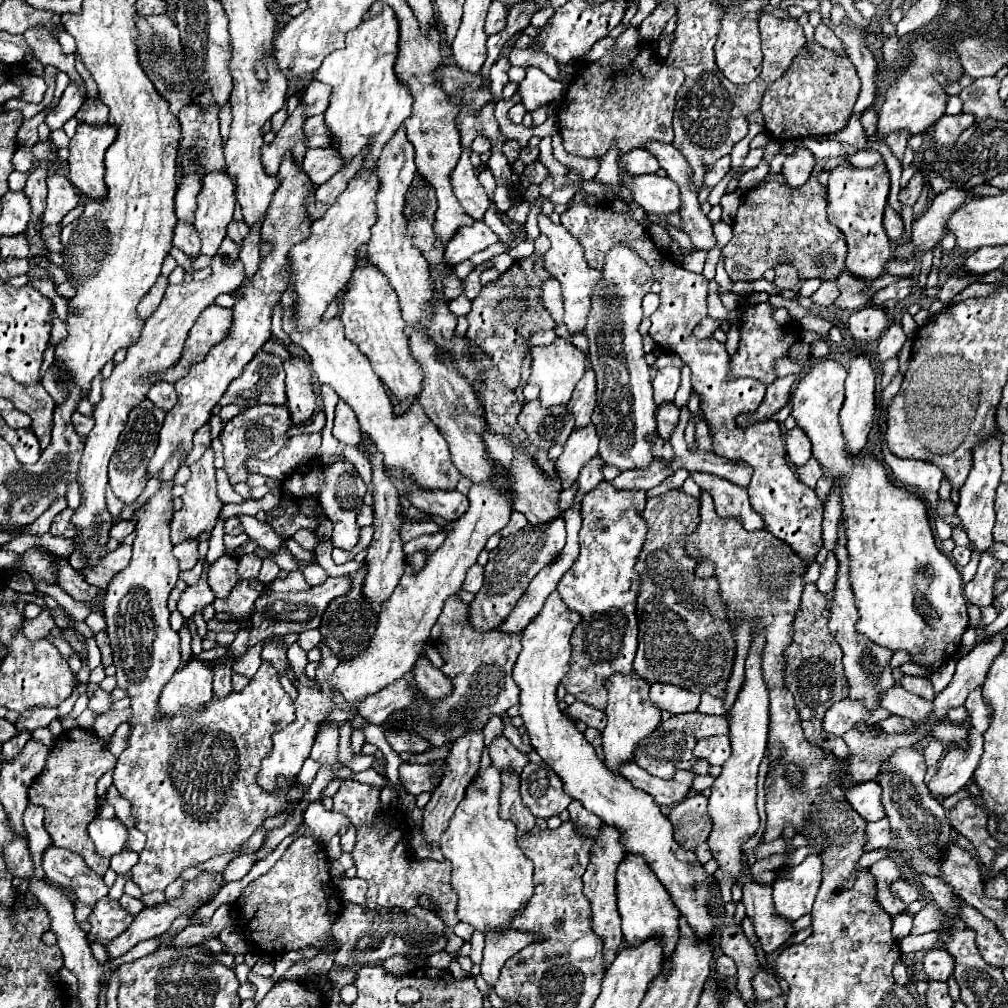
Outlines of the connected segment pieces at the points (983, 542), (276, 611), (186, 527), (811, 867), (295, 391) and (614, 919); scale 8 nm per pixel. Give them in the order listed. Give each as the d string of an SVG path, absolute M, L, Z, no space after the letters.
M993 434L993 438L985 440L985 444L977 444L973 450L973 468L969 472L969 480L965 480L965 488L961 490L961 500L957 506L957 516L963 524L963 530L969 536L969 542L975 552L987 552L993 544L993 524L995 524L995 512L993 512L993 502L995 502L995 490L999 486L1001 478L1001 460L999 460L999 450L1001 450L1001 440L999 434Z
M337 576L327 578L319 586L311 586L303 592L263 592L255 600L255 612L251 616L251 630L249 630L249 646L255 646L257 642L265 640L265 636L271 634L299 634L311 628L319 628L321 616L329 604L329 600L345 594L351 588L349 576Z
M207 450L201 460L197 460L195 464L189 466L191 470L191 478L189 482L185 484L185 494L181 496L183 500L183 508L173 512L173 518L171 518L171 542L173 544L179 544L179 542L185 542L187 538L191 536L199 536L201 532L205 530L211 530L219 518L219 510L221 510L221 500L217 498L217 492L215 492L215 454L213 450Z
M817 854L807 856L799 866L789 868L787 878L773 882L773 904L775 912L795 922L811 912L813 900L821 884L821 860Z
M293 356L291 360L285 362L285 372L287 372L287 408L291 412L293 424L311 420L313 412L315 412L315 390L313 390L313 382L311 382L311 370L309 366Z
M603 824L601 834L595 838L595 844L593 844L593 858L591 858L587 872L583 876L583 892L591 902L593 930L595 930L595 934L599 934L603 938L603 952L605 952L607 966L615 960L617 950L623 942L621 916L617 912L617 896L615 896L615 870L617 870L619 862L623 860L623 856L625 856L625 850L619 844L619 830L613 830Z

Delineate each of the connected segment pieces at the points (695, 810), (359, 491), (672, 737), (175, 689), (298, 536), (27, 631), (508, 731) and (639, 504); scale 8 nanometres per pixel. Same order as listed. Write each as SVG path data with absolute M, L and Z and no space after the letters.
M695 794L679 802L671 810L669 820L675 828L675 840L687 850L695 850L697 844L705 842L713 828L711 816L707 814L707 798L703 794Z
M337 458L335 462L323 466L323 484L319 490L319 504L325 512L325 516L333 522L333 536L331 536L331 544L343 550L351 550L357 540L359 540L359 526L355 522L359 508L363 504L363 496L367 492L365 482L361 480L357 468L353 462L349 462L347 458Z
M657 728L637 746L637 764L659 778L673 778L677 772L677 766L673 762L691 760L693 748L693 736L679 730L667 732Z
M187 660L165 684L159 708L161 714L175 714L179 708L201 708L213 698L213 666L203 660Z
M300 529L294 534L293 539L306 551L314 550L318 545L318 539L315 532L308 529Z
M47 606L41 608L41 612L39 612L37 618L33 618L33 620L23 618L23 624L21 624L21 632L23 632L31 642L41 640L41 638L47 638L53 628L55 628L55 620L53 620L53 616L51 616L51 608L47 608Z
M507 712L502 716L505 728L503 731L504 736L515 746L520 752L528 754L532 751L531 745L525 745L521 740L521 734L518 729L511 724L510 717Z
M605 480L587 492L581 504L581 554L557 586L563 602L573 612L581 614L581 622L571 636L571 670L561 682L577 700L597 710L605 710L607 706L605 678L633 672L637 651L635 598L639 588L633 566L647 532L647 526L641 520L641 508L645 508L645 492L613 490Z

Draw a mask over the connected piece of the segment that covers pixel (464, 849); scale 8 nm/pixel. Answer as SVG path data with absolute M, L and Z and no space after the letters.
M495 766L481 768L469 782L445 836L441 836L441 852L453 864L451 884L459 896L457 916L483 934L487 930L505 930L511 916L523 910L533 894L531 860L527 860L517 846L515 824L499 816L499 794L499 770Z

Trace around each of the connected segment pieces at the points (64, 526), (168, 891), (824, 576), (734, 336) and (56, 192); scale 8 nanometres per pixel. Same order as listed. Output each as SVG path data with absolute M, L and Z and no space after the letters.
M65 508L63 512L59 512L57 516L55 516L55 520L53 520L53 524L51 524L51 534L53 536L61 536L61 538L73 538L73 532L77 532L75 528L73 528L73 524L71 524L71 510L69 508Z
M178 878L177 880L169 884L169 886L167 886L167 888L164 891L165 900L171 901L172 899L179 897L184 891L184 887L183 887L184 883L185 880L183 880L182 878Z
M829 552L829 554L827 554L827 560L825 560L823 566L821 566L821 576L819 576L819 580L817 580L817 588L819 588L823 594L833 592L835 578L837 578L837 558L835 558L833 552Z
M731 324L731 330L729 330L729 334L727 334L725 346L727 346L727 352L729 352L731 356L735 356L733 352L737 352L737 348L739 348L739 328L737 328L737 324Z
M49 174L47 188L49 188L49 194L47 194L46 208L43 212L43 226L59 224L61 218L79 204L77 190L63 174Z

